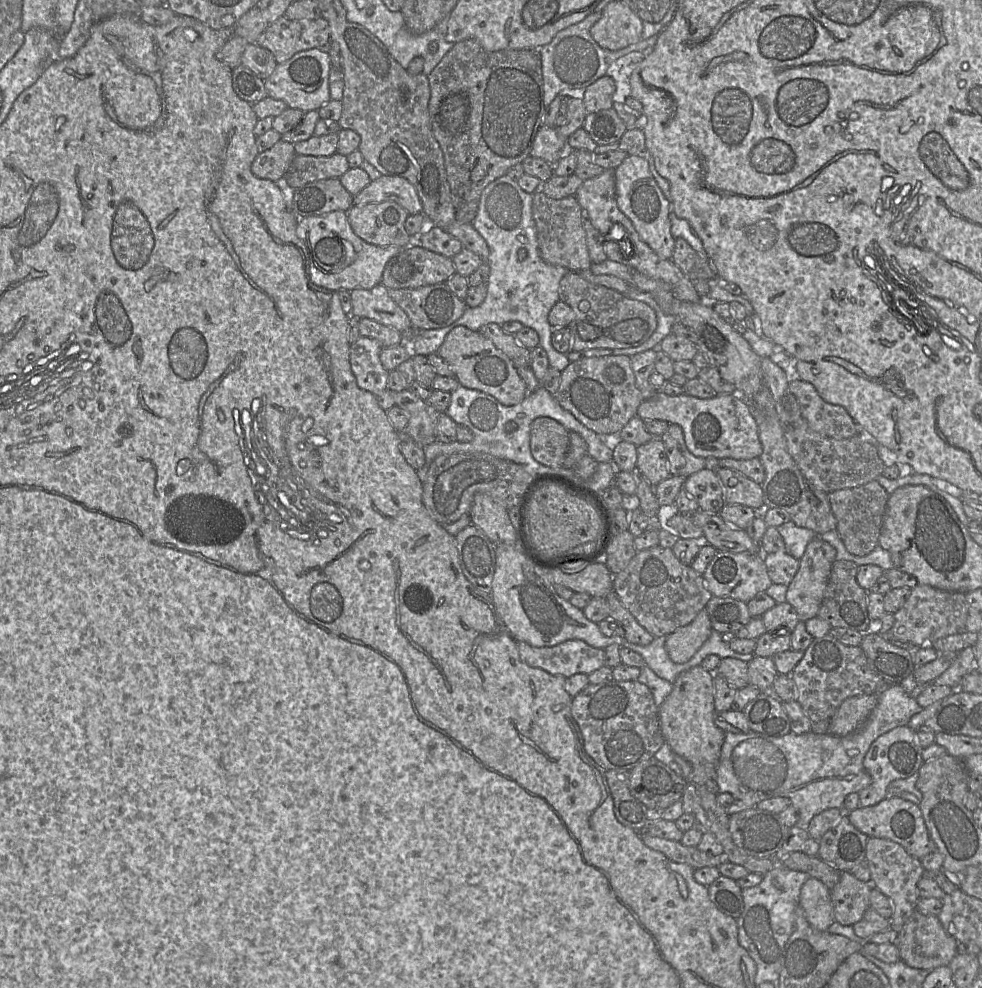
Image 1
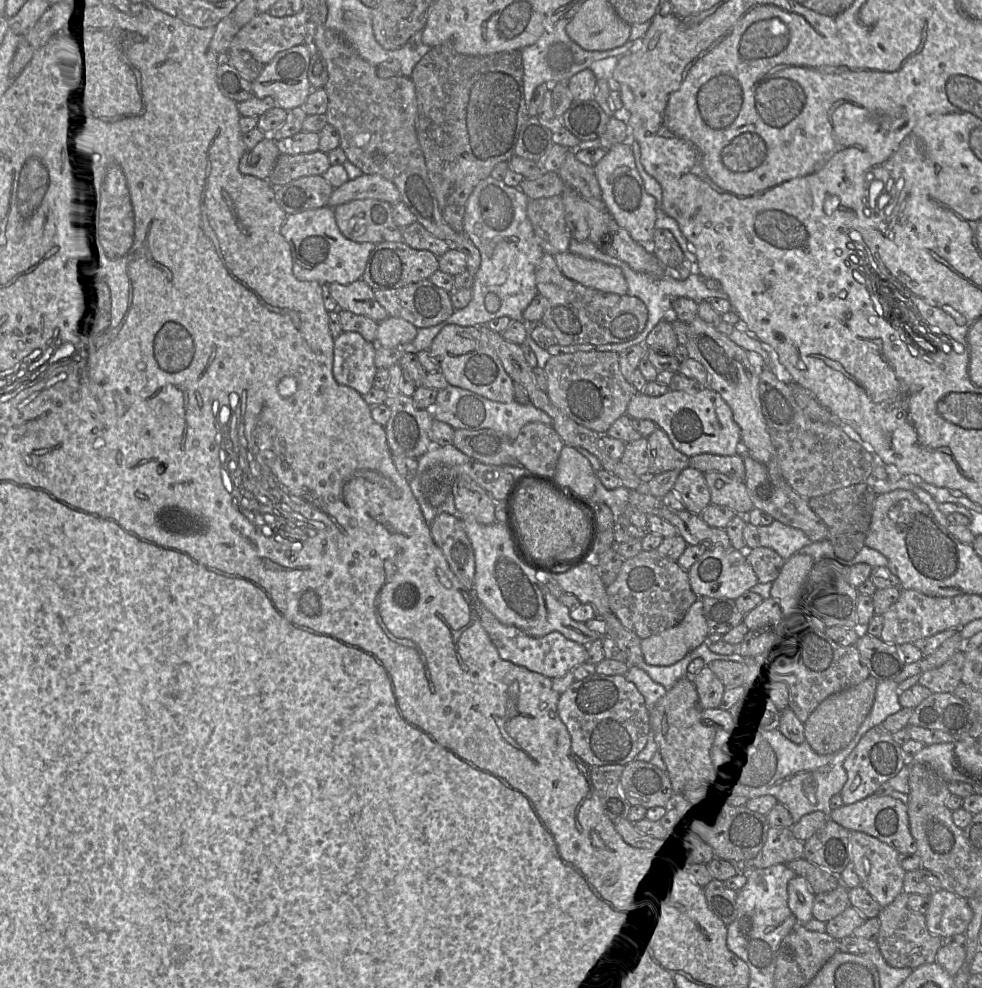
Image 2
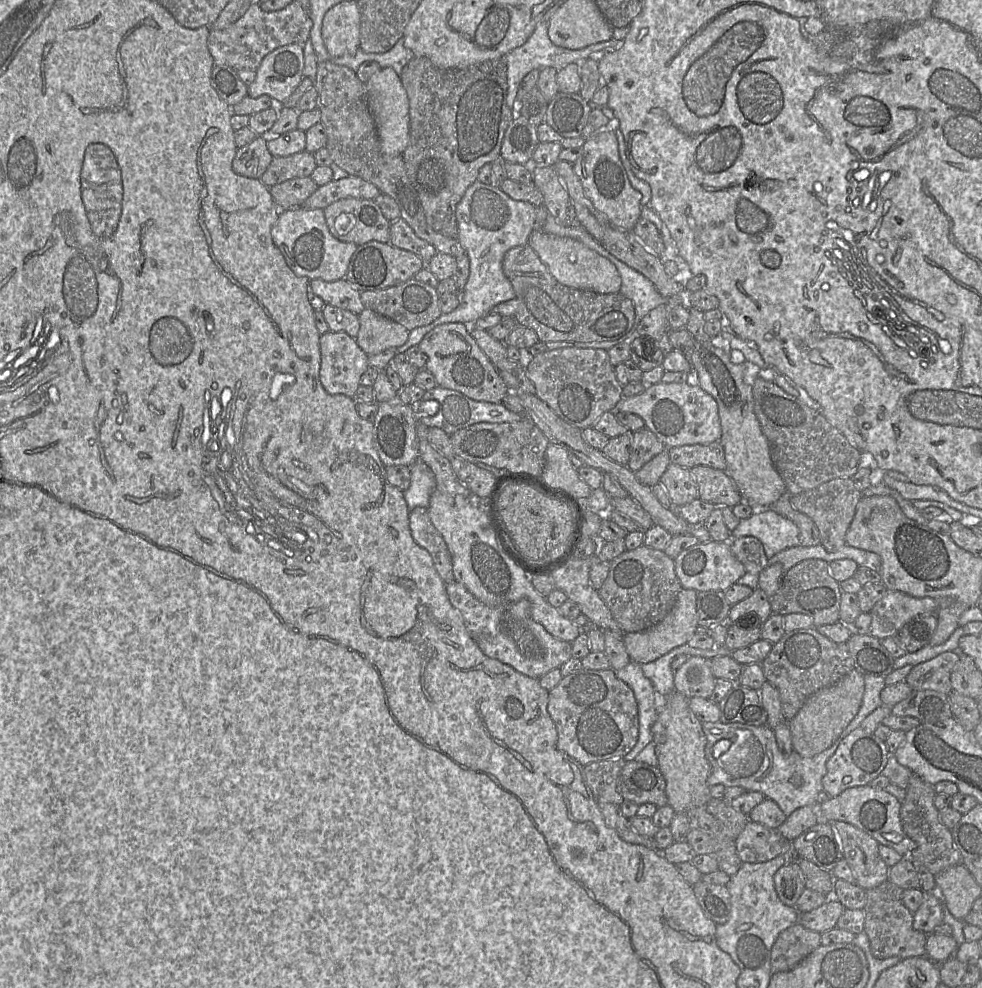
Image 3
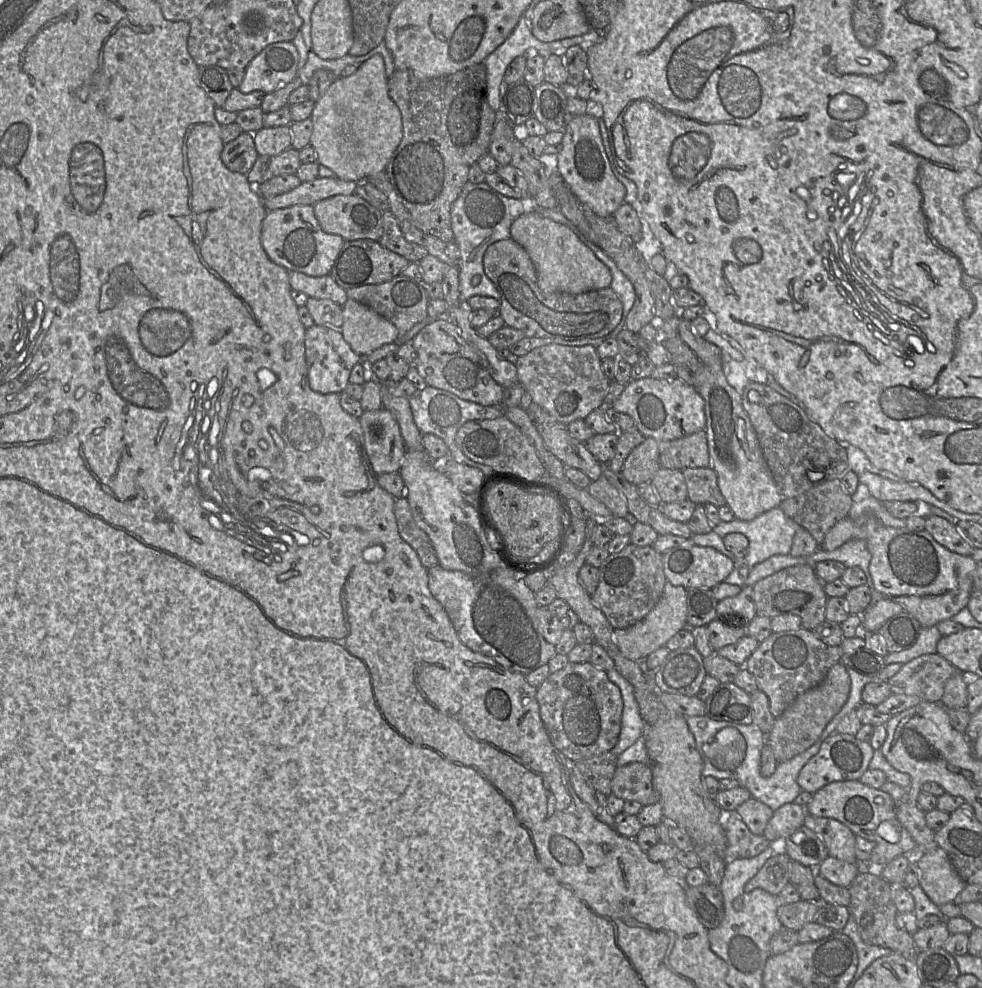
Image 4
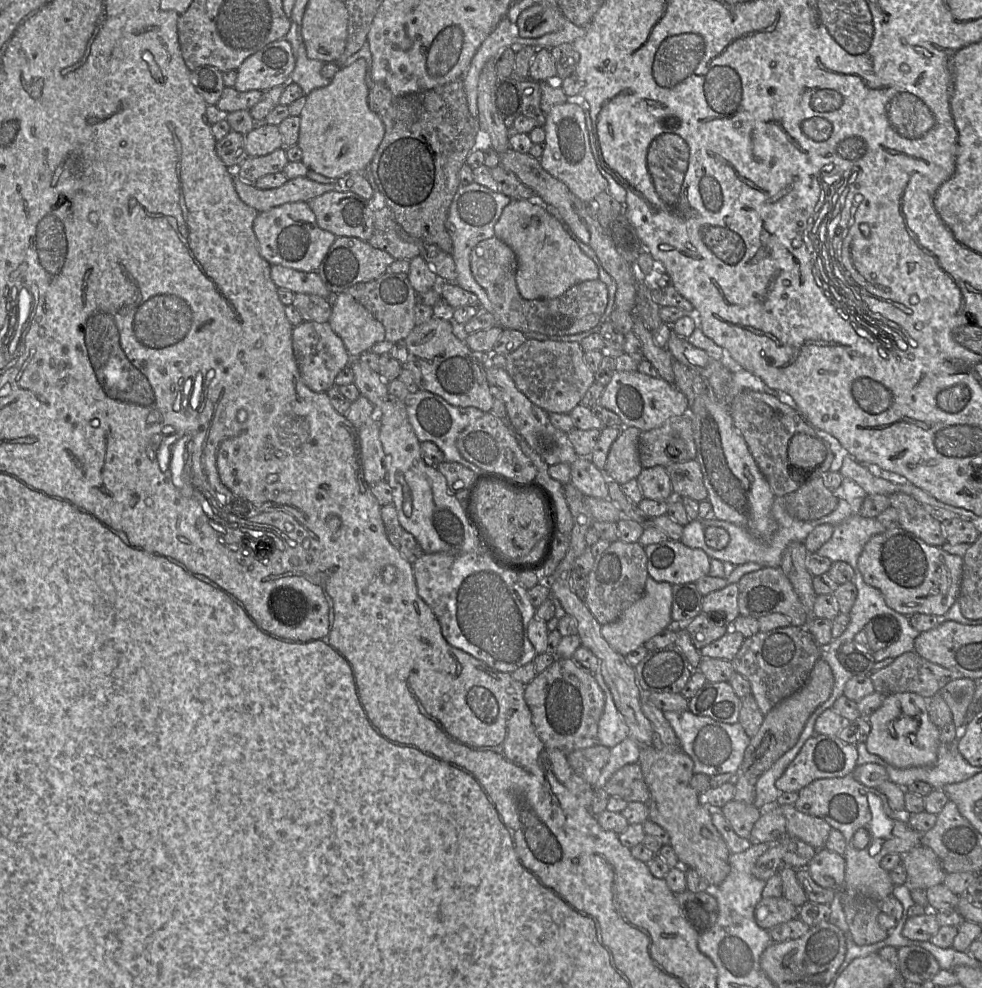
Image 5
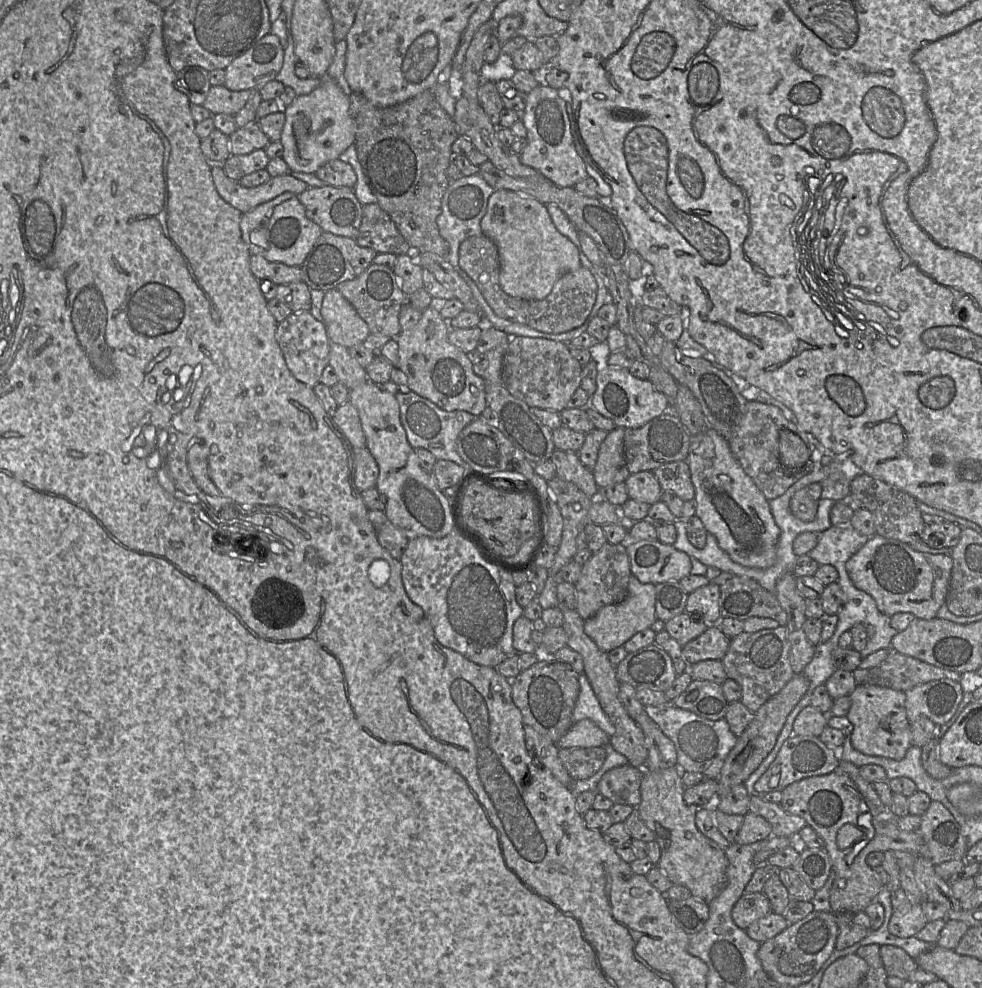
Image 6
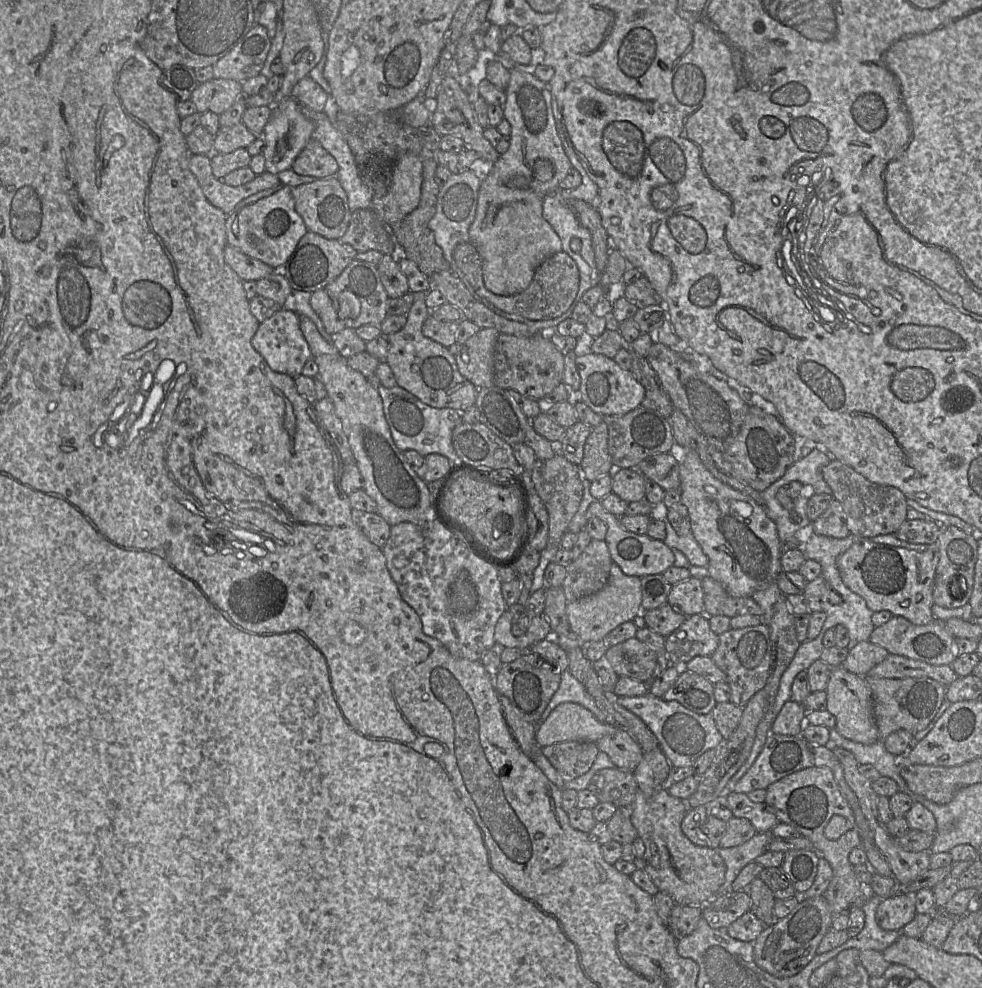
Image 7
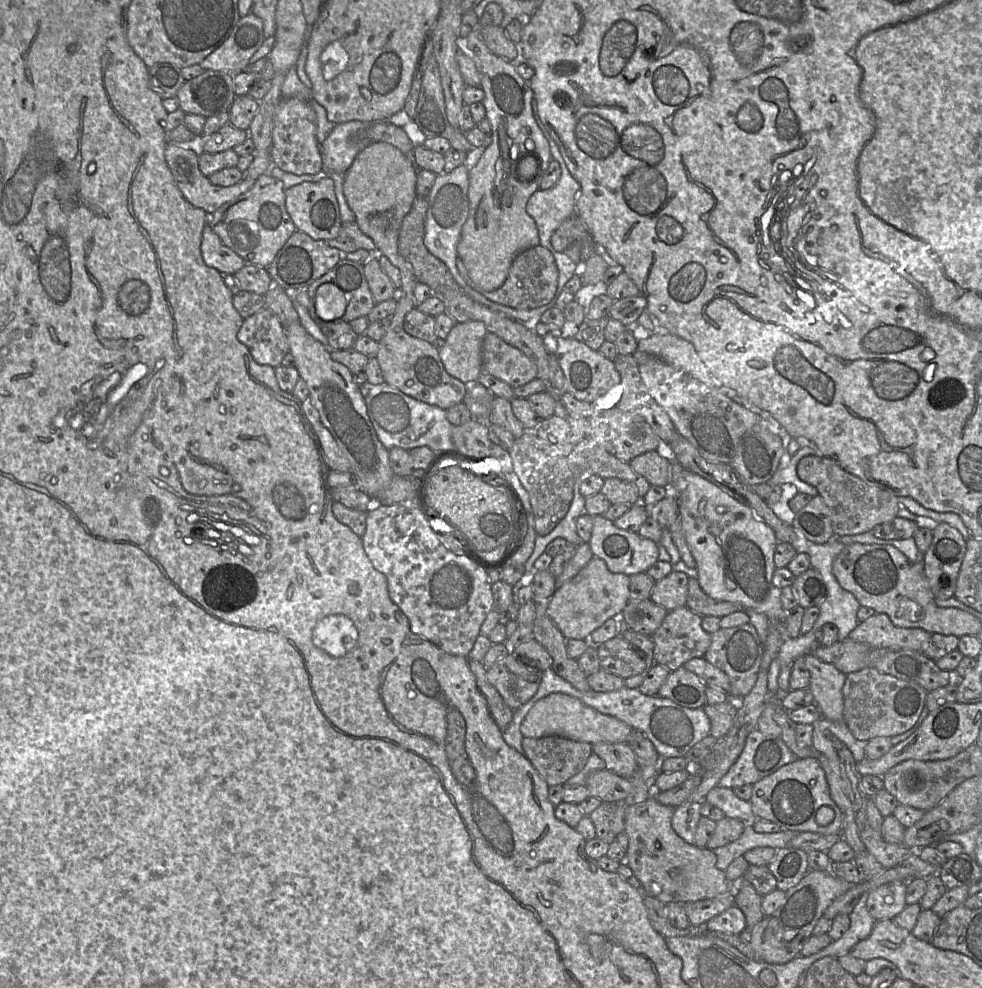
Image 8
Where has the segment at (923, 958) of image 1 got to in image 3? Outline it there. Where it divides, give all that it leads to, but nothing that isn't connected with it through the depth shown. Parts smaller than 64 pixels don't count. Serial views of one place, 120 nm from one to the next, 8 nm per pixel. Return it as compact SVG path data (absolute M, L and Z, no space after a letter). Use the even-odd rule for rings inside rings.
M885 881L875 888L866 890L864 932L870 941L873 955L879 959L898 957L925 957L927 934L913 927L913 913L903 904L904 889L890 881Z

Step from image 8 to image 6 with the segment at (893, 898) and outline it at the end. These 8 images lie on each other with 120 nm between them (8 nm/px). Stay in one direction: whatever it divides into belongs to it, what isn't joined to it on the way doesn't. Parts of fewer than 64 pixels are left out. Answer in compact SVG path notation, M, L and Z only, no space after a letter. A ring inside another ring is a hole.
M908 903L894 909L889 919L889 932L900 938L915 937L923 929L928 919L925 917L920 903Z

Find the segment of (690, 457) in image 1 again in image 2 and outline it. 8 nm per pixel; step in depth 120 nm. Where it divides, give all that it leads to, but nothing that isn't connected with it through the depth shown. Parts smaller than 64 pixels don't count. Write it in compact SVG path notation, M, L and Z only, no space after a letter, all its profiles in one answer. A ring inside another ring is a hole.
M660 428L646 437L650 450L648 474L656 475L671 470L683 470L689 465L689 458L673 446L670 438Z

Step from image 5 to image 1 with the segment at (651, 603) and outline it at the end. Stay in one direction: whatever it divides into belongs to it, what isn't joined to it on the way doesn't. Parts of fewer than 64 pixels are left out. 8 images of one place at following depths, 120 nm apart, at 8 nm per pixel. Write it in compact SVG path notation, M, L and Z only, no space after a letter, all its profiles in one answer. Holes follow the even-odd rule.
M705 609L687 625L665 637L665 650L675 663L690 660L712 634L710 618Z

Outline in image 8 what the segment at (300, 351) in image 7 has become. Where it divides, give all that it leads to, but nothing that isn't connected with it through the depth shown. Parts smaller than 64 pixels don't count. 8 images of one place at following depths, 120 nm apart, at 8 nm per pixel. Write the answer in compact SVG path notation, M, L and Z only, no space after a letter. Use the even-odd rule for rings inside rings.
M262 309L244 319L237 338L260 365L276 368L289 354L285 328L279 318L268 309Z

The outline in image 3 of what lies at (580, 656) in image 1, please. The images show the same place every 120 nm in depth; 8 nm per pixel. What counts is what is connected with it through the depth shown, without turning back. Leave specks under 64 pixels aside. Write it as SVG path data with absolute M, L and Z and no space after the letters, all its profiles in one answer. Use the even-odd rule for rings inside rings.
M456 581L447 582L445 590L450 603L461 614L470 637L489 658L507 664L517 672L535 679L560 668L572 658L571 643L556 639L531 618L528 600L521 599L506 606L490 607Z

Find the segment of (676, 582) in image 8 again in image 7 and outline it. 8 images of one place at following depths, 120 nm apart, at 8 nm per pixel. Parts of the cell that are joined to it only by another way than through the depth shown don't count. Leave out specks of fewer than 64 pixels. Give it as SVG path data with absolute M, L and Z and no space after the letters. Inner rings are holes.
M691 576L683 582L672 585L667 605L685 617L704 614L704 594L701 580Z

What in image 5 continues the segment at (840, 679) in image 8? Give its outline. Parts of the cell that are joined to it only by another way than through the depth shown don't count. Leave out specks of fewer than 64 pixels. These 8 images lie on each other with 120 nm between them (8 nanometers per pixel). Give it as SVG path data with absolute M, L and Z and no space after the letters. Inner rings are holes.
M914 693L885 695L882 705L867 720L871 729L864 744L871 754L897 768L930 766L937 761L940 729L929 718L925 698Z

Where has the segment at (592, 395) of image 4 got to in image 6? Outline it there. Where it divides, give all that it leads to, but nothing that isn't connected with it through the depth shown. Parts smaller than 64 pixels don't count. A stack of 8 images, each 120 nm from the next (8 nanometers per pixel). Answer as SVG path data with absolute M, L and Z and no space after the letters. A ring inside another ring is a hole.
M511 337L503 357L503 385L529 407L561 412L567 408L574 392L580 388L583 368L571 355L570 344L570 341L559 342L545 338Z

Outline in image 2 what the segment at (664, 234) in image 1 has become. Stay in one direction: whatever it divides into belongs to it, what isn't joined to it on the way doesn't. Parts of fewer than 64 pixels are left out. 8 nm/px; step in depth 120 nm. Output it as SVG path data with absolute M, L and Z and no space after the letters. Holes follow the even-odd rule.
M627 143L613 145L594 166L594 171L601 189L601 200L615 221L626 229L636 242L650 247L656 228L658 205L644 187L632 148Z

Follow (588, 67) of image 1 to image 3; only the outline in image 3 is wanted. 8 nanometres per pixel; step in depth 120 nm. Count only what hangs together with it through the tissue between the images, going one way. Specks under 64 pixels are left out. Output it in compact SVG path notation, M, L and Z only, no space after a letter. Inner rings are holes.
M548 19L541 20L530 38L522 46L513 49L504 57L507 66L507 104L511 110L513 110L513 102L516 99L521 82L530 71L540 70L545 67L552 67L558 71L568 64L577 64L583 59L591 58L593 54L613 51L622 45L621 41L609 40L592 44L582 49L572 50L553 44L548 36L547 29Z

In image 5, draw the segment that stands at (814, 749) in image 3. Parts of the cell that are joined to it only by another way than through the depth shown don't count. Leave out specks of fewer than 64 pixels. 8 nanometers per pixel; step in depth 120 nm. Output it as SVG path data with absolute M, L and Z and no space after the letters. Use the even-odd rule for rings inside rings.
M819 659L811 670L804 686L764 715L760 729L751 737L745 750L740 773L752 773L759 776L792 749L798 742L810 716L830 698L833 687L832 670L823 659Z

